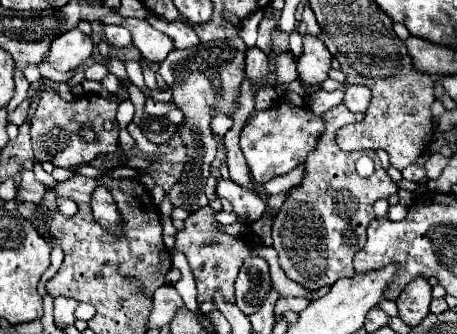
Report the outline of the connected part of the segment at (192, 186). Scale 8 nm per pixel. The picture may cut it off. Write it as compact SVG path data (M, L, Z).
M241 37L209 41L207 45L199 43L191 49L177 49L159 63L157 73L171 85L173 103L185 113L185 121L181 127L181 137L187 147L187 163L179 177L179 181L169 191L171 203L175 207L183 207L187 211L197 211L209 205L205 197L205 181L209 177L209 167L217 155L219 141L211 135L209 119L213 111L221 111L229 115L235 109L235 97L239 93L239 85L245 79L245 49Z

